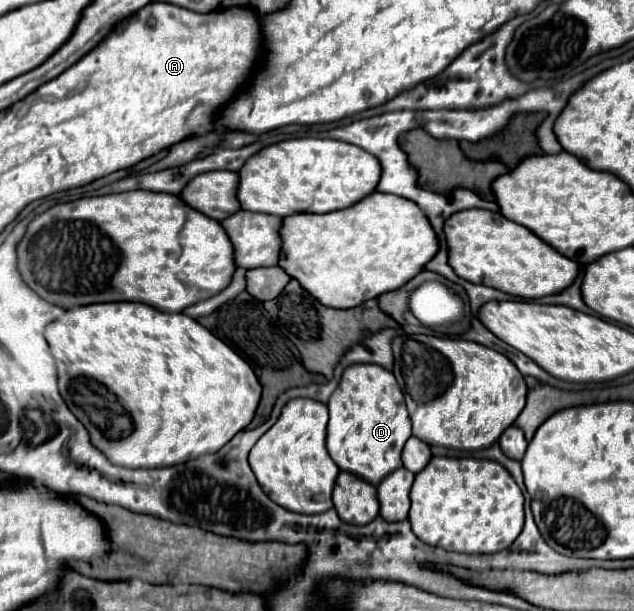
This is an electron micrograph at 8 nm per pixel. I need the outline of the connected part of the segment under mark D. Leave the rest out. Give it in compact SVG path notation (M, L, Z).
M377 364L347 366L329 400L331 424L327 424L327 450L339 470L351 472L377 486L387 474L403 466L401 450L411 436L411 420L393 372Z

